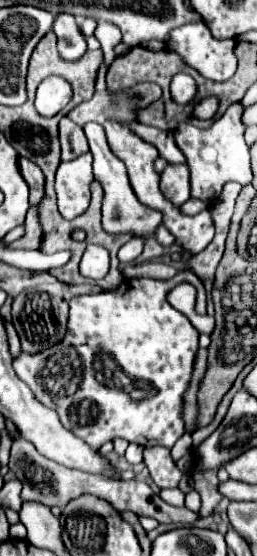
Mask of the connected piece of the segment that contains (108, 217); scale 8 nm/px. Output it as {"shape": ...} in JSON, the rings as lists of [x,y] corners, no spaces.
{"shape":[[[89,122],[83,126],[85,134],[87,134],[87,140],[89,140],[89,148],[91,148],[91,154],[93,154],[93,174],[95,174],[95,180],[101,182],[103,190],[105,190],[105,196],[103,196],[103,230],[109,232],[109,234],[131,234],[131,236],[141,236],[143,240],[153,236],[159,228],[159,224],[162,222],[161,212],[147,208],[143,206],[131,184],[129,184],[129,178],[127,178],[127,168],[123,166],[123,162],[113,156],[113,152],[109,150],[109,144],[105,140],[105,132],[103,132],[103,126],[97,124],[97,122]]]}

